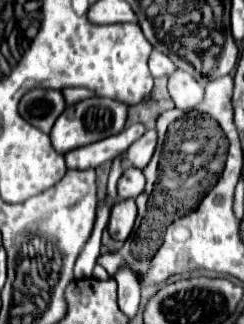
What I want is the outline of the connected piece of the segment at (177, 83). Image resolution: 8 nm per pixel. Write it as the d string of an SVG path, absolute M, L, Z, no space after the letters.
M176 70L168 78L168 92L176 104L176 108L188 112L188 108L196 108L200 100L204 100L204 88L184 70Z

